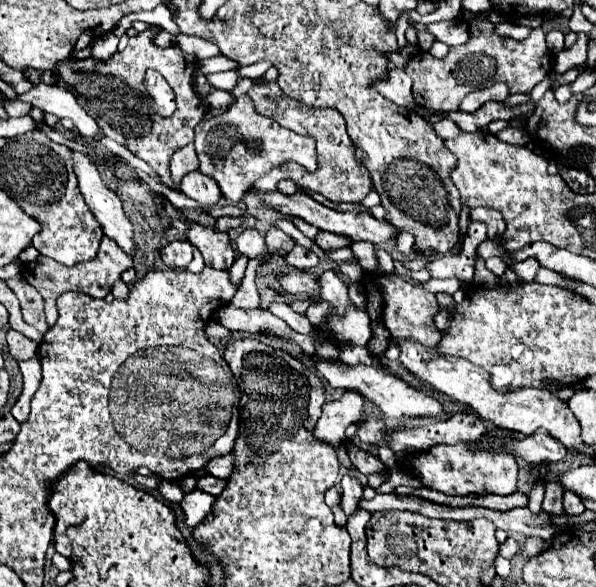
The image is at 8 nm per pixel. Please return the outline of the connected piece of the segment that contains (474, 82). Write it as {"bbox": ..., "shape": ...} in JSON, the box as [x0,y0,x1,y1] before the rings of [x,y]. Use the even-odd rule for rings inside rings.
{"bbox":[405,19,551,113],"shape":[[[477,19],[471,23],[471,27],[475,35],[465,45],[449,47],[449,55],[445,59],[439,61],[429,53],[419,51],[407,61],[405,71],[413,79],[413,97],[417,105],[431,111],[451,113],[459,111],[463,97],[475,89],[503,81],[511,93],[529,93],[549,73],[551,55],[541,27],[533,29],[523,41],[495,35],[495,25],[487,19]]]}

